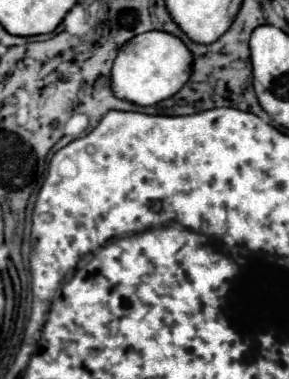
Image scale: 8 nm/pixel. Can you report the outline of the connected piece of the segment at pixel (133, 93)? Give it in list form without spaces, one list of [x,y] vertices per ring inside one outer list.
[[[148,31],[130,39],[120,51],[110,71],[110,89],[122,101],[130,101],[140,107],[156,105],[174,93],[178,93],[190,77],[192,53],[186,45],[164,31]]]

